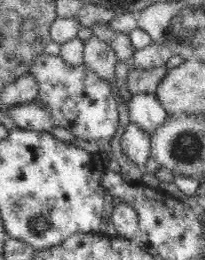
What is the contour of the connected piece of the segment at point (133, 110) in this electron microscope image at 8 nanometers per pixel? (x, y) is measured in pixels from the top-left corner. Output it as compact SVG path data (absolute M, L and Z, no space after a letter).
M156 93L132 95L128 102L128 113L130 122L151 134L168 117L164 106L157 100Z

